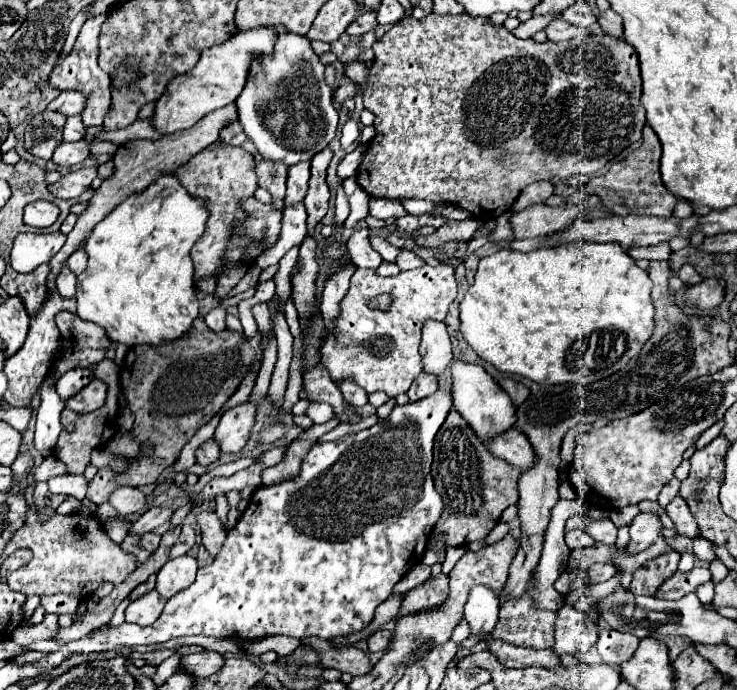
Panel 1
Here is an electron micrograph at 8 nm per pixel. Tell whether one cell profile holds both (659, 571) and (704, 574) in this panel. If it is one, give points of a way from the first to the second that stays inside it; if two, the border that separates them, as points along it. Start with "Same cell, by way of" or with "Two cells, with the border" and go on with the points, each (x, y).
Two cells, with the border (654, 596), (656, 594), (656, 591), (660, 588), (660, 585), (662, 585), (662, 583), (664, 583), (666, 579), (673, 577), (677, 572)

